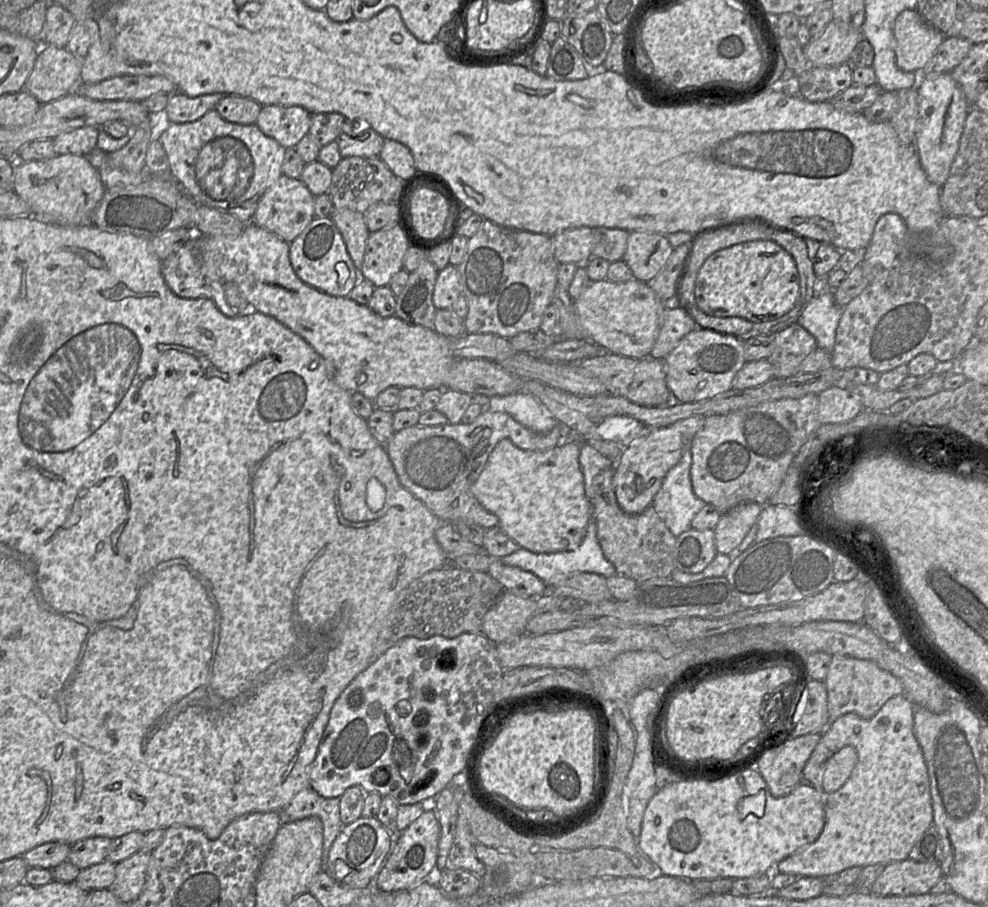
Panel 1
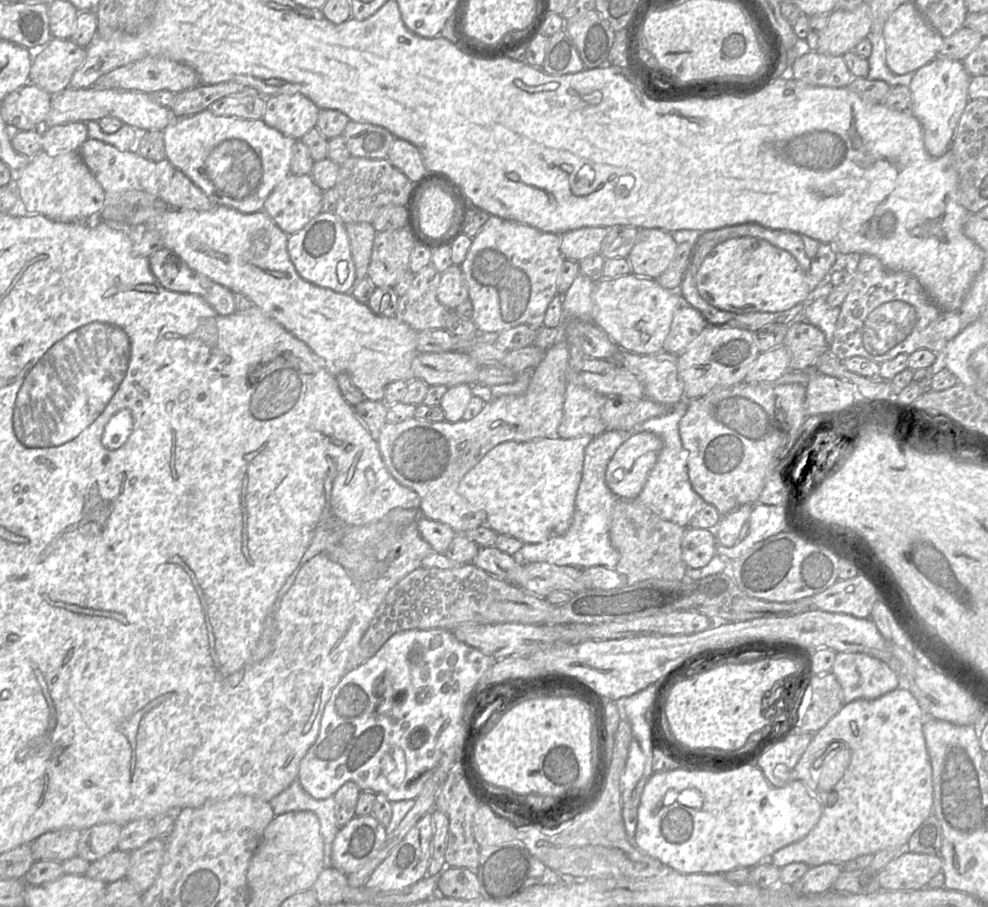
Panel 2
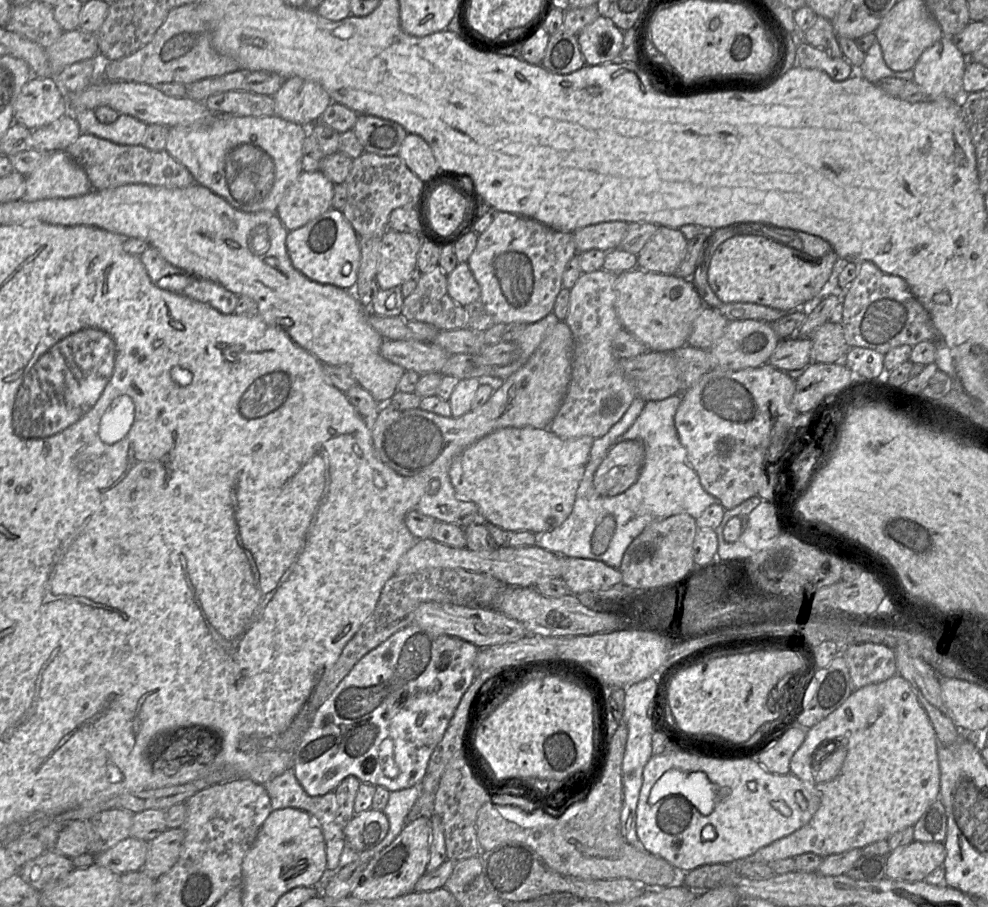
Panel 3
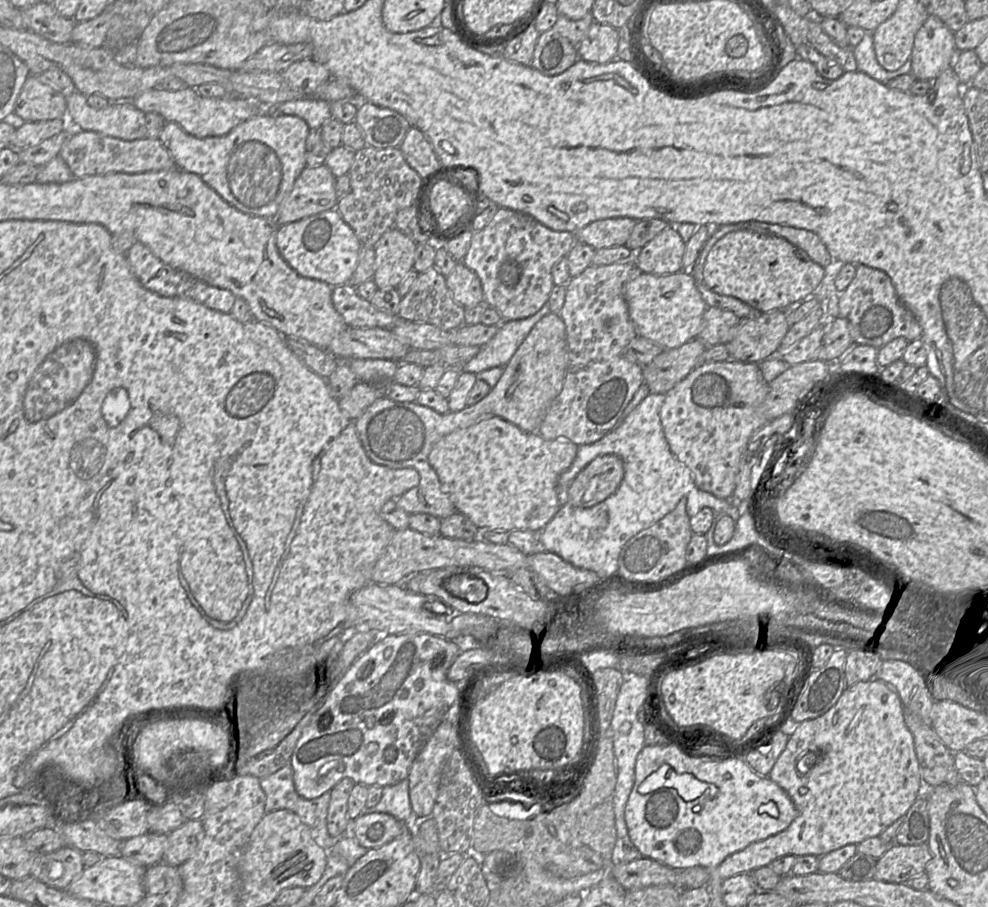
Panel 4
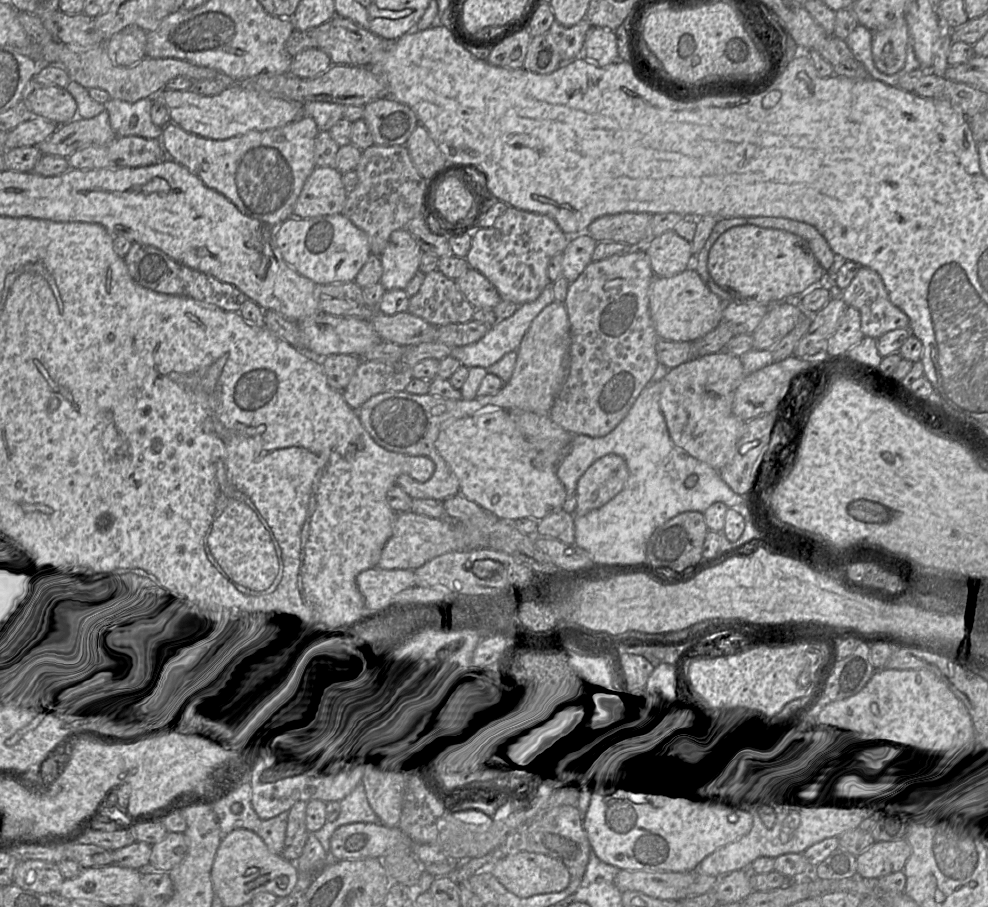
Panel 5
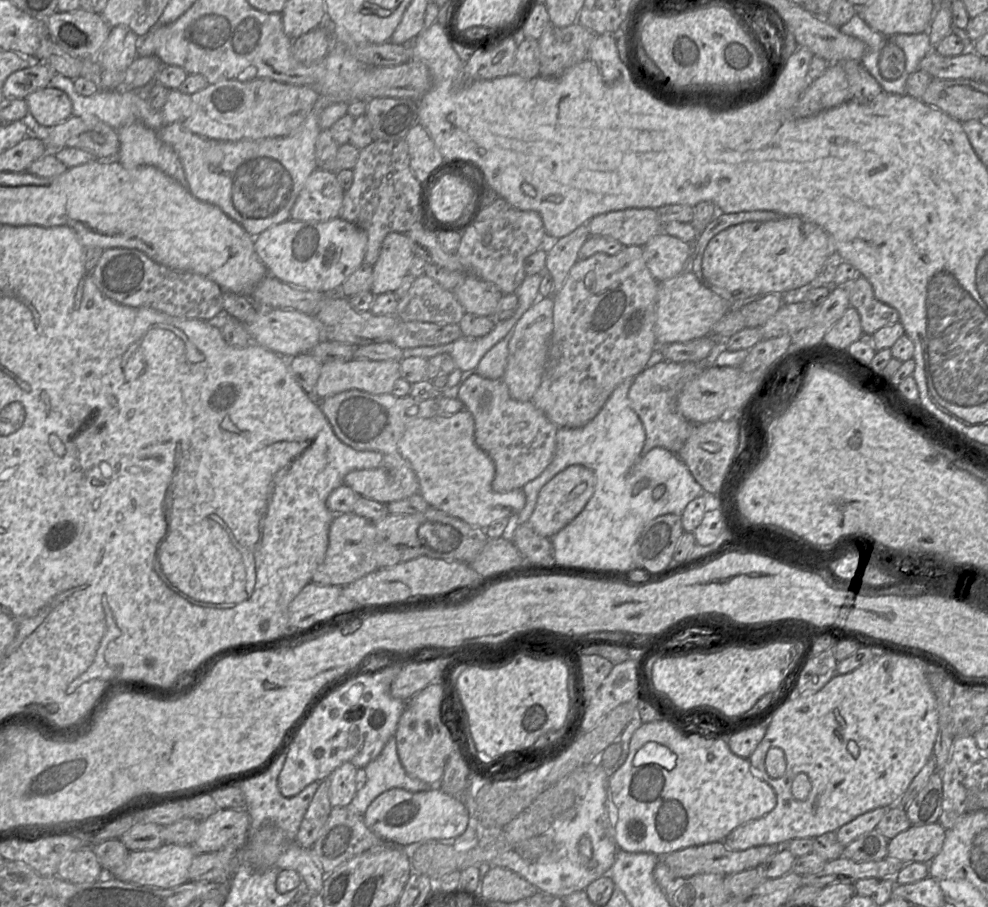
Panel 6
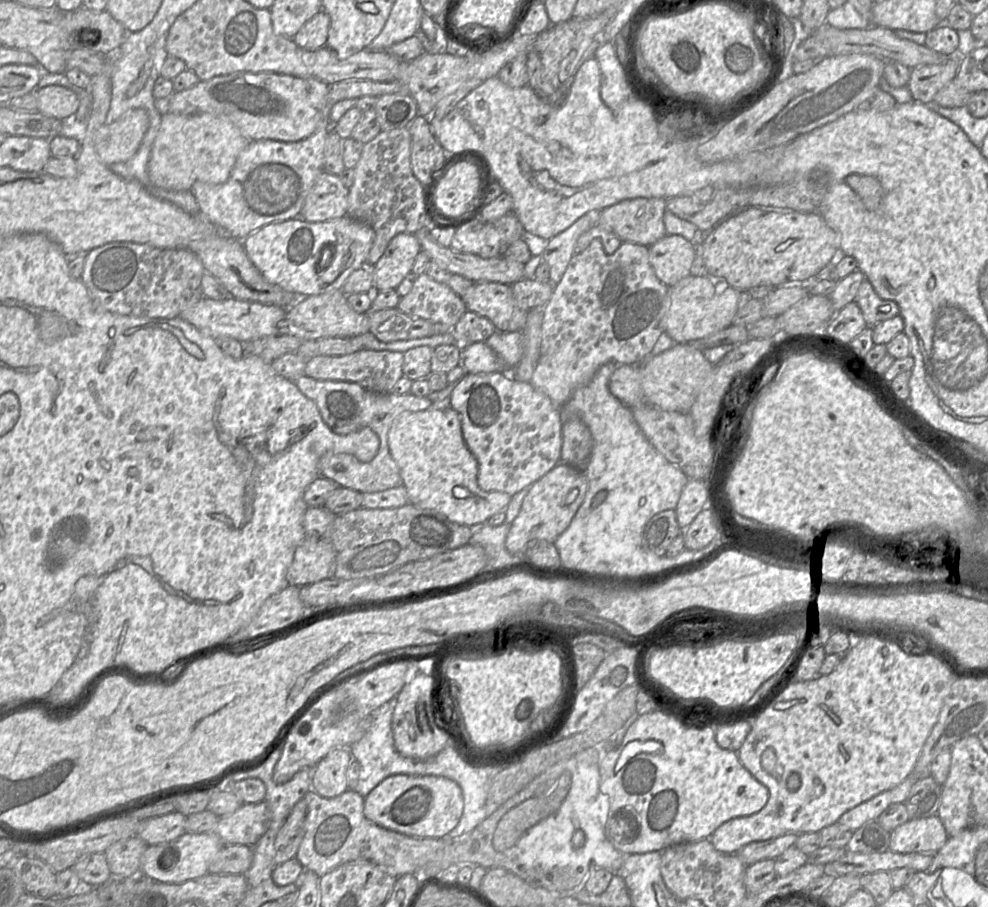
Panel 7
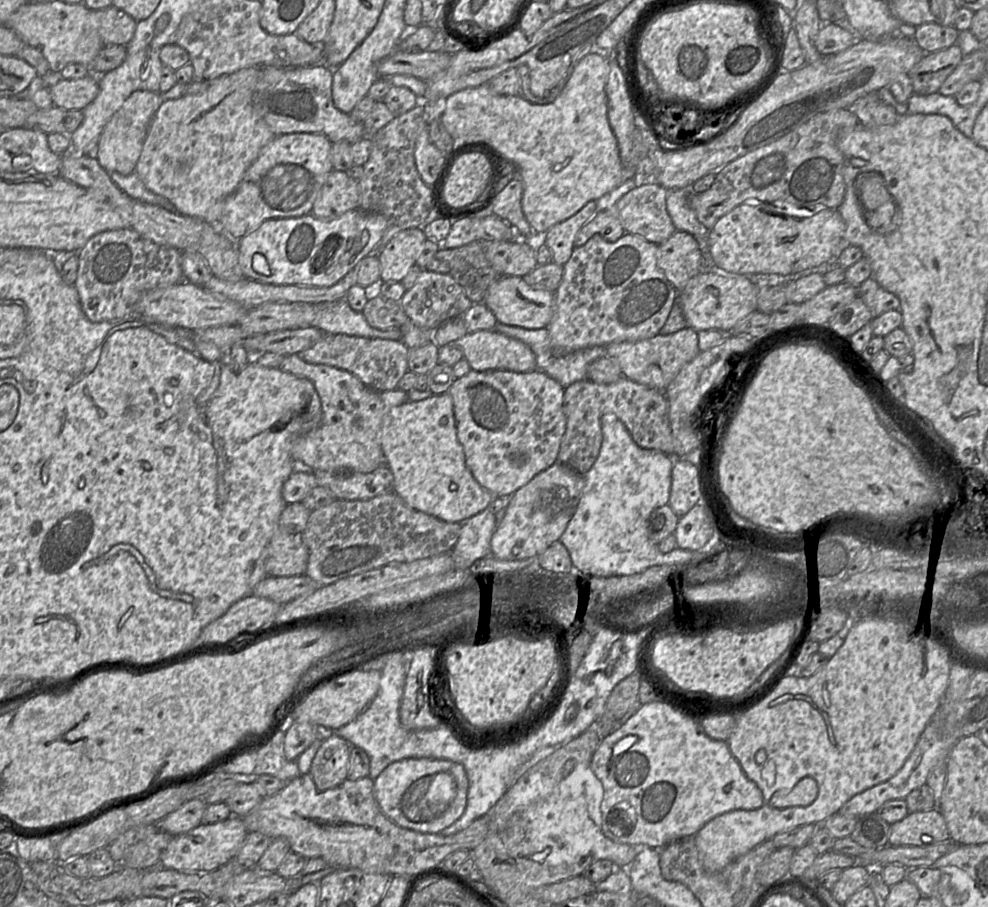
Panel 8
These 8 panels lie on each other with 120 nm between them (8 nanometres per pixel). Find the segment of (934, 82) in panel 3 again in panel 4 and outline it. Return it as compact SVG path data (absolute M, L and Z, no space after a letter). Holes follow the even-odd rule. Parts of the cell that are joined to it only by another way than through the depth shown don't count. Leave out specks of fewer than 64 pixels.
M929 14L914 37L914 45L911 54L912 69L910 73L916 77L916 80L934 81L940 73L952 67L957 53L954 32L938 17Z

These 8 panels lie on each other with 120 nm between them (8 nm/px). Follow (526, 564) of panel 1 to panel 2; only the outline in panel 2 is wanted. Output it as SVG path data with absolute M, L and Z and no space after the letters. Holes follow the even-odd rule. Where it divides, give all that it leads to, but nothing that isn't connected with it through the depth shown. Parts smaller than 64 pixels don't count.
M586 475L581 478L576 495L575 513L569 529L563 535L552 537L543 542L524 544L517 556L523 563L547 562L576 568L604 566L615 569L620 554L612 546L610 540L610 517L614 503L621 498L618 498L608 486L603 486L603 484L602 487L595 484L596 488L593 490L592 487L588 490L585 486Z

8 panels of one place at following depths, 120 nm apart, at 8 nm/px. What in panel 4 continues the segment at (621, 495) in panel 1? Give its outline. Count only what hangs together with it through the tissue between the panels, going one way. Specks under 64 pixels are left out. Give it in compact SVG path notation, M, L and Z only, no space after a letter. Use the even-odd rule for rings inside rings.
M614 454L600 455L573 479L564 491L564 502L575 507L592 507L612 495L623 476L624 466L620 457Z

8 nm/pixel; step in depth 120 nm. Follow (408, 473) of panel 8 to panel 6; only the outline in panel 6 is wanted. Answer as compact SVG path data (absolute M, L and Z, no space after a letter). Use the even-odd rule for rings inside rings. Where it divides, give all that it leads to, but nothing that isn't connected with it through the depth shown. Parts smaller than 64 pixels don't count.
M467 410L411 423L398 442L398 450L412 466L419 482L419 494L429 506L474 527L485 529L499 519L518 514L525 506L522 489L504 493L492 490L495 465L476 444L474 419Z

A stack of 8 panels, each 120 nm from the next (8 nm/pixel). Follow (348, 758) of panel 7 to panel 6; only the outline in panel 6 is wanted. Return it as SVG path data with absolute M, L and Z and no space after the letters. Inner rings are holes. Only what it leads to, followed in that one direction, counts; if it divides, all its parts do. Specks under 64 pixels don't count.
M345 762L337 767L329 776L329 800L332 807L349 806L356 789L356 772L357 767Z

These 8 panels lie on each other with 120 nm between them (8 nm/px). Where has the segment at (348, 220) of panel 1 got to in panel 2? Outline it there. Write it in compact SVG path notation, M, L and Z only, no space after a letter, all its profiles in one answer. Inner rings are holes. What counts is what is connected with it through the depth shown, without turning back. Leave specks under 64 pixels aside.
M371 223L346 224L357 280L367 278L376 230Z

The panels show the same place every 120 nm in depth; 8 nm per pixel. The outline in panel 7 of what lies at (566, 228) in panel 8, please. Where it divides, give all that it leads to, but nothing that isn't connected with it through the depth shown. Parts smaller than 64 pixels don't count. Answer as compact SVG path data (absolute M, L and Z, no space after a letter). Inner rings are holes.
M588 214L578 218L571 226L548 240L542 253L542 261L549 266L550 282L555 286L574 255L574 246L579 236L592 226Z

